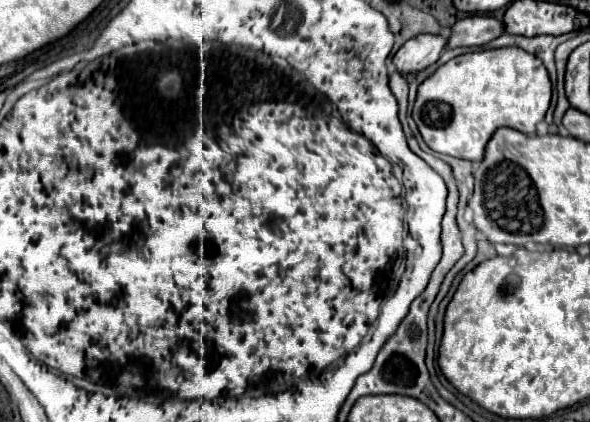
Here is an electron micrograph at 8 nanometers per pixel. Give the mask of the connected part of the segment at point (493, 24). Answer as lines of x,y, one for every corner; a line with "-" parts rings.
468,16
454,24
448,38
448,48
484,46
506,32
504,22
492,16

